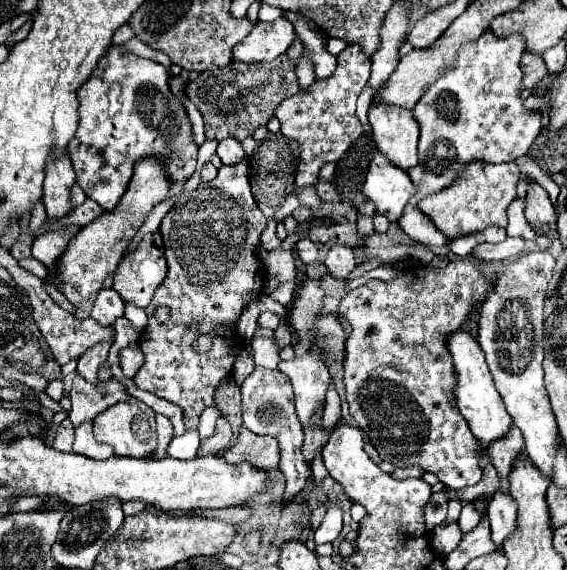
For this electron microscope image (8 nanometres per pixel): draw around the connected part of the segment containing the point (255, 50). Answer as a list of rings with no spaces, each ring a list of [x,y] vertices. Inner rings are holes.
[[[276,19],[274,23],[258,21],[254,29],[232,49],[232,59],[242,63],[272,61],[294,41],[294,27],[288,19]]]

